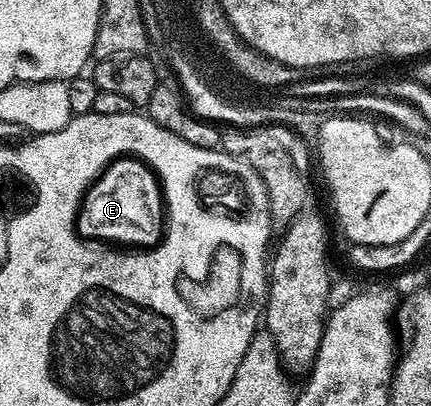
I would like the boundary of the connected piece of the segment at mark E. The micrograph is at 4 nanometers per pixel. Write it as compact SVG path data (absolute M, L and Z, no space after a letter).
M138 158L112 160L103 169L103 175L87 189L77 217L80 236L96 242L114 242L119 246L150 245L151 236L158 237L164 228L165 197L160 181Z

